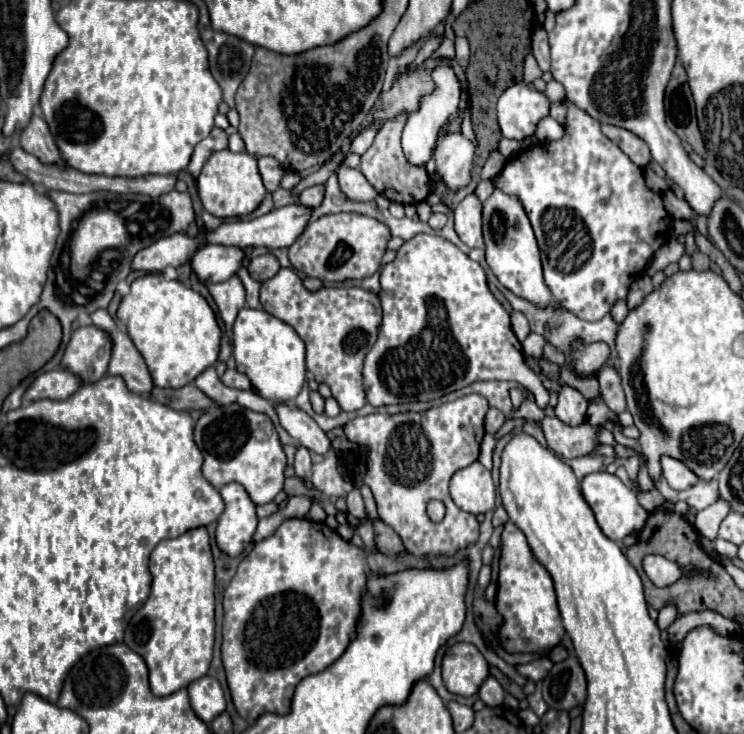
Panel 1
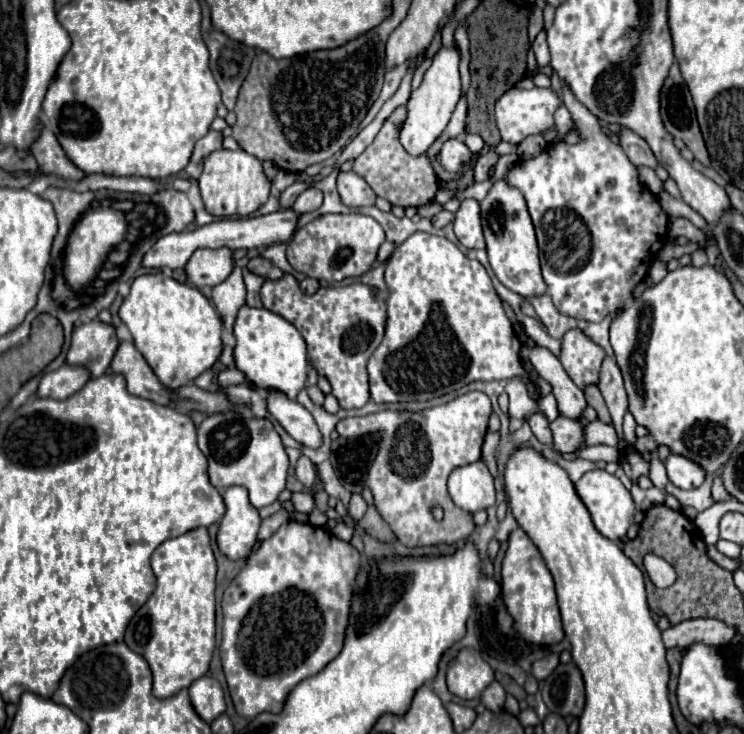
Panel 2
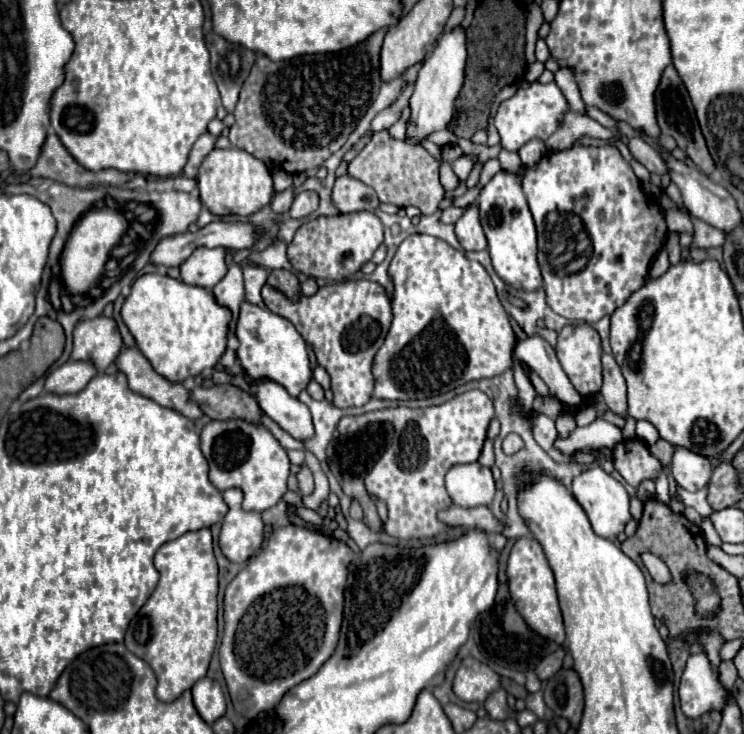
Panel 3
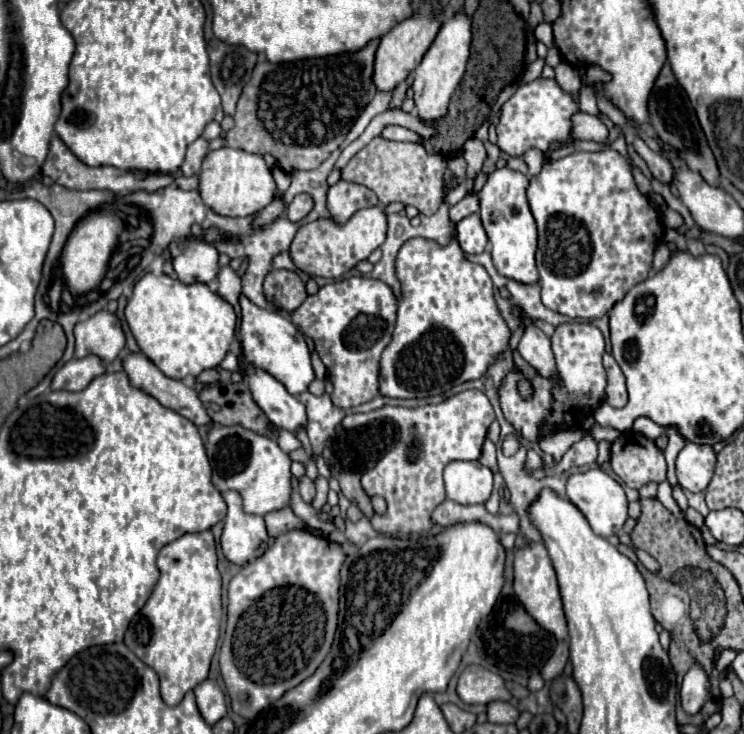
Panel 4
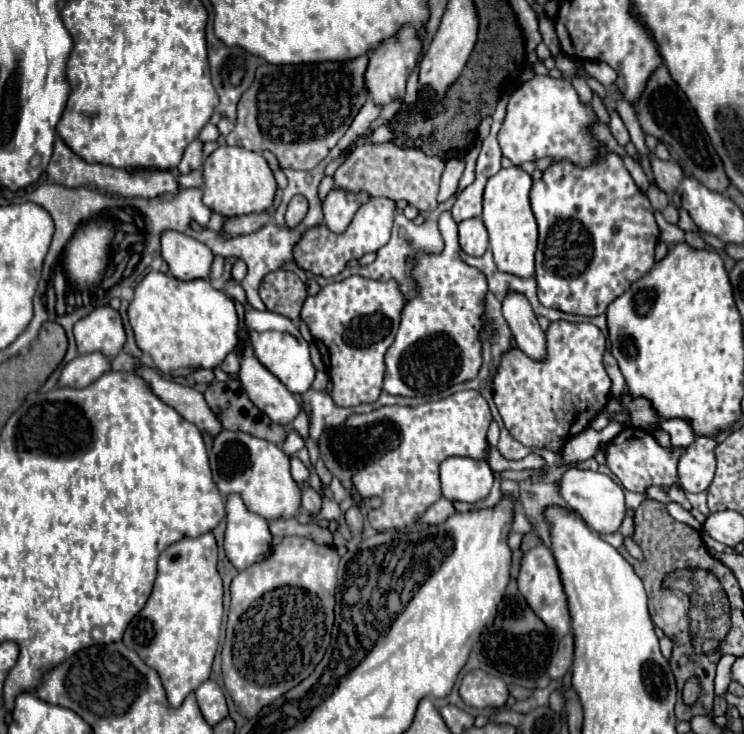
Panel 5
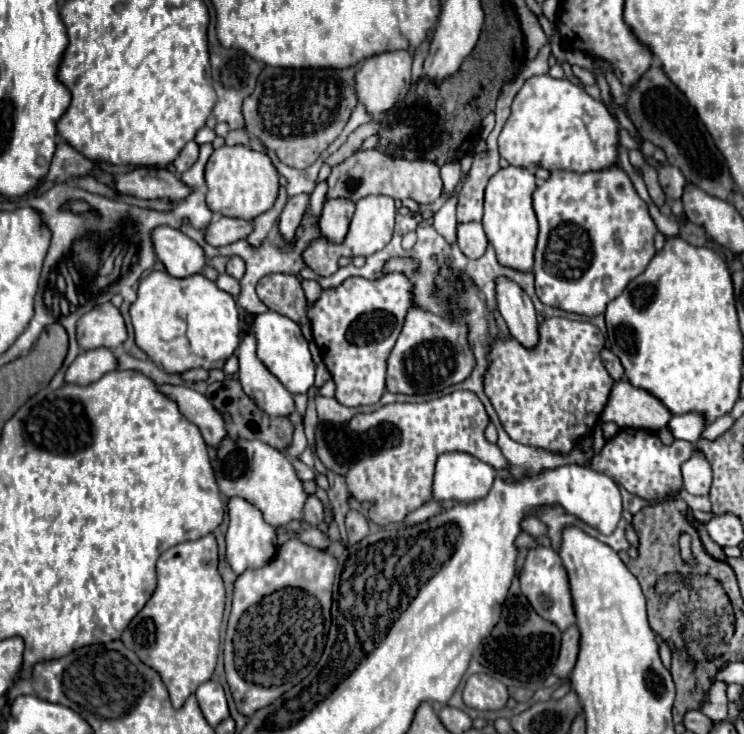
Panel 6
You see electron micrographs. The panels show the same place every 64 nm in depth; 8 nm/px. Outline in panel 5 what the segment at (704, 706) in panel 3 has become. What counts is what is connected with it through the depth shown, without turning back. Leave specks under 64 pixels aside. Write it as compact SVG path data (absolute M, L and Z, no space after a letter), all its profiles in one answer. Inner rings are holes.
M692 676L692 678L684 684L684 692L682 692L684 704L688 704L688 706L696 704L698 696L700 696L700 680L698 680L696 676Z

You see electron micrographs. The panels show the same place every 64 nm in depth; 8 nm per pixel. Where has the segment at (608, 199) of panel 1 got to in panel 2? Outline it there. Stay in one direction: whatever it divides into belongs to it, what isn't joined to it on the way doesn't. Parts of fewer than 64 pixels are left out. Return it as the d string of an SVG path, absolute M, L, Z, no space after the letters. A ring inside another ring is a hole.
M562 84L562 90L562 102L570 110L580 140L576 144L554 142L548 144L538 156L518 160L516 166L508 170L506 182L524 194L534 224L554 224L554 228L538 232L538 246L542 276L548 284L548 294L552 296L556 308L562 314L578 320L600 322L604 316L616 314L628 304L628 300L632 300L636 284L646 278L650 264L666 244L668 216L660 208L656 196L642 186L638 168L628 160L624 150L600 130L598 118L572 96L566 84Z

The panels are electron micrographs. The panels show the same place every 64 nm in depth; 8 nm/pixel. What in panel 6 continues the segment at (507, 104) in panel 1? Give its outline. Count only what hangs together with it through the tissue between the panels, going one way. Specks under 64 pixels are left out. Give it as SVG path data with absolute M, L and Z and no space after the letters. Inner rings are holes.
M532 76L524 82L520 92L512 102L510 118L506 120L498 136L500 156L506 158L512 166L534 168L540 164L546 170L572 170L572 172L590 172L602 170L618 160L618 122L608 112L602 100L592 100L580 86L572 84L568 78L556 80L552 76Z

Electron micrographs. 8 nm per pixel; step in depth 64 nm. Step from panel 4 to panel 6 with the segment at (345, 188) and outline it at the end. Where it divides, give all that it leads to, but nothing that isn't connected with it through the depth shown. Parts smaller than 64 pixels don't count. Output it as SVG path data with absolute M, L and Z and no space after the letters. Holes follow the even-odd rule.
M326 200L324 210L320 216L320 232L326 236L330 242L342 242L350 220L354 216L356 204L352 200Z

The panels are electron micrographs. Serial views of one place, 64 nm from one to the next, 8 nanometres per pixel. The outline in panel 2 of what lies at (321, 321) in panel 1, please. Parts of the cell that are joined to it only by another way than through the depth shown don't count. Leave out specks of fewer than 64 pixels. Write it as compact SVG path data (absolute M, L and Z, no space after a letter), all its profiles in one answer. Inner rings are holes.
M284 272L282 278L264 282L264 286L262 286L262 304L264 304L266 310L276 312L278 316L282 316L290 324L294 324L296 330L302 334L302 338L308 344L308 358L310 358L314 370L330 382L332 394L338 398L340 408L344 408L344 410L362 408L370 400L366 362L368 362L370 354L376 350L376 346L382 342L384 326L386 326L386 304L372 286L366 286L366 284L328 286L328 288L320 288L312 296L306 296L300 290L298 280L292 274Z

